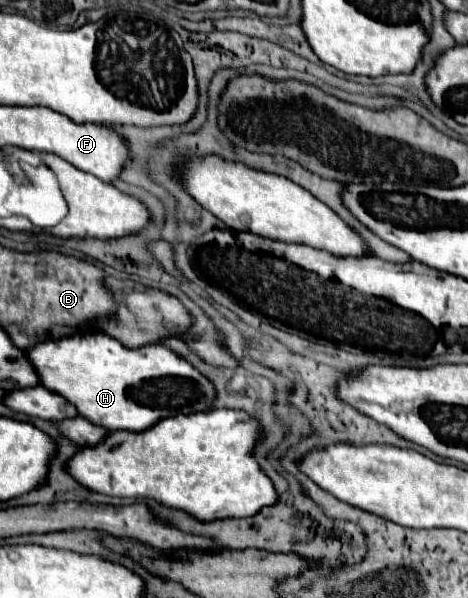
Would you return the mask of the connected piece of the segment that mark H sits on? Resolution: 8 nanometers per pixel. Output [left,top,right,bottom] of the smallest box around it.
[27,332,215,432]

